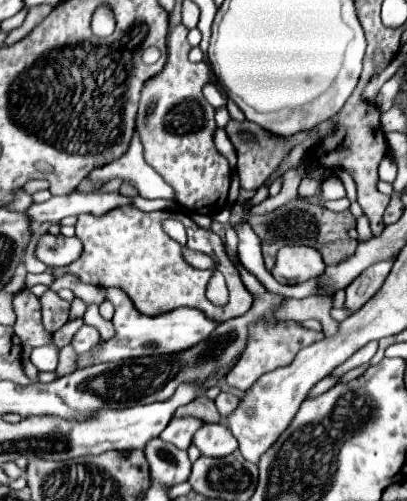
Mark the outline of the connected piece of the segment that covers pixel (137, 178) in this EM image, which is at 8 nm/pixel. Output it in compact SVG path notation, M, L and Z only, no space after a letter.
M139 133L133 135L131 145L123 157L91 171L89 177L95 183L121 177L123 181L131 181L143 199L173 199L173 189L163 181L163 177L159 177L159 173L155 173L155 169L145 163Z

